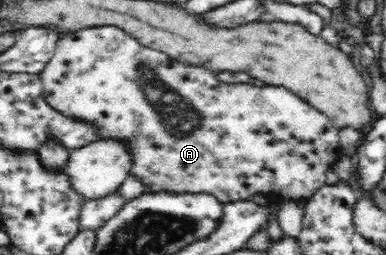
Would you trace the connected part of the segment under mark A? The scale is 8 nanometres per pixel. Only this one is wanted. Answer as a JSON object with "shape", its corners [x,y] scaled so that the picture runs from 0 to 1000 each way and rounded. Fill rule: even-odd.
{"shape":[[[290,94],[207,110],[202,122],[168,125],[145,157],[142,196],[132,227],[104,278],[114,396],[155,447],[171,451],[210,482],[233,486],[254,510],[254,553],[295,549],[306,565],[326,565],[332,604],[342,612],[334,686],[345,686],[376,749],[386,757],[541,757],[565,788],[601,796],[611,788],[648,788],[658,765],[720,765],[746,784],[801,776],[821,745],[842,733],[845,671],[860,663],[881,616],[878,506],[860,475],[816,420],[793,404],[777,376],[756,365],[746,345],[694,333],[663,341],[645,322],[585,322],[570,314],[562,282],[544,275],[528,251],[497,251],[446,227],[435,204],[373,180],[368,165],[337,145],[329,122]]]}

